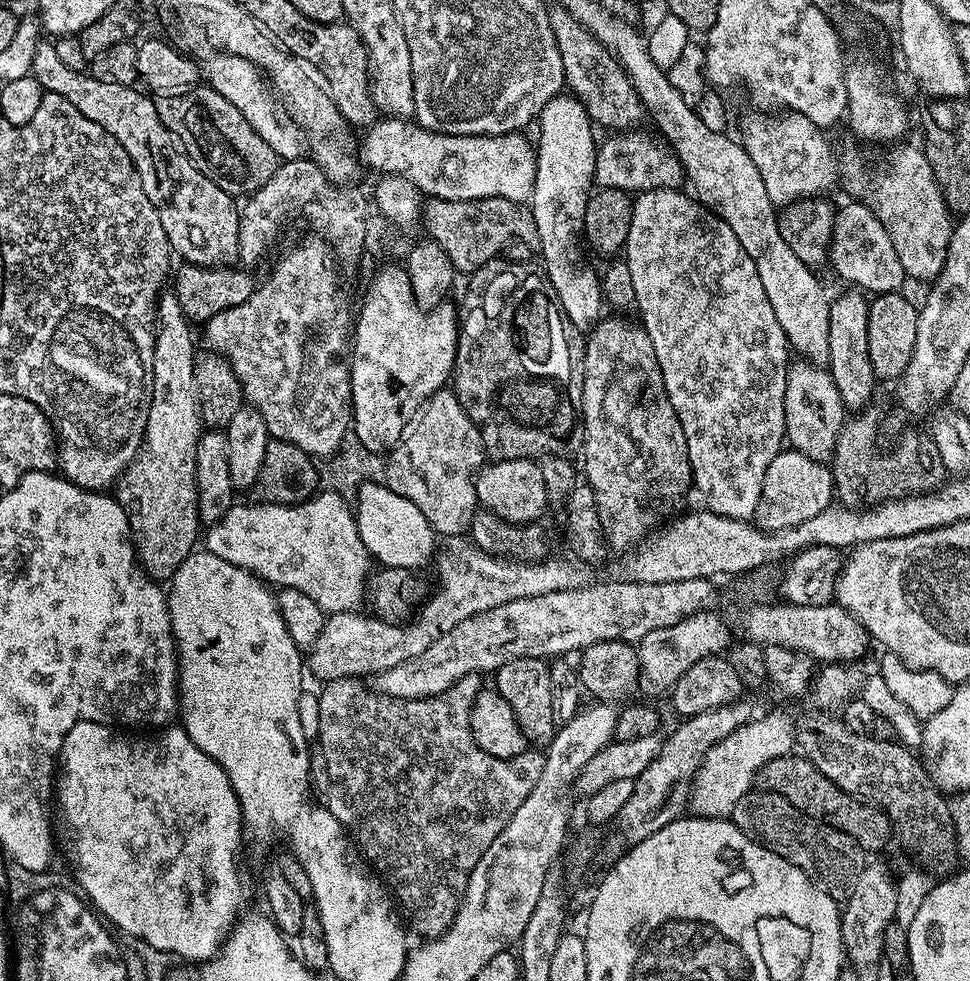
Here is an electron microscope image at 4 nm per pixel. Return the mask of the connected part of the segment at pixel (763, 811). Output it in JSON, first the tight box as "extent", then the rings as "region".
{"extent":[730,790,866,902],"region":[[[759,790],[746,793],[734,806],[730,819],[753,844],[798,866],[831,900],[847,902],[854,894],[866,866],[866,853],[850,834],[842,834],[842,830],[810,818],[810,814],[798,810],[798,806],[778,794]]]}

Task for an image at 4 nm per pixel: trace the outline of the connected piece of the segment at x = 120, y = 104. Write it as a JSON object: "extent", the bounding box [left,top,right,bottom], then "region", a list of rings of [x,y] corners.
{"extent":[31,42,240,268],"region":[[[52,42],[37,48],[31,75],[35,76],[45,92],[58,94],[66,98],[66,102],[78,106],[81,114],[86,114],[90,122],[98,122],[98,126],[105,128],[116,139],[118,146],[122,146],[122,150],[130,154],[130,160],[138,170],[138,178],[142,178],[142,190],[146,190],[146,198],[154,202],[154,210],[159,212],[169,249],[175,255],[177,253],[183,263],[202,265],[204,268],[217,268],[233,267],[239,261],[240,210],[235,199],[194,166],[173,132],[160,121],[157,101],[147,91],[130,84],[102,82],[87,71],[72,70],[55,54],[55,46]]]}

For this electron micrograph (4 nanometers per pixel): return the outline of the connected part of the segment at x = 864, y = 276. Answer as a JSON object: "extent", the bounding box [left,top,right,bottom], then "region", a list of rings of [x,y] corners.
{"extent":[830,202,906,294],"region":[[[848,202],[844,209],[841,207],[836,213],[836,221],[832,227],[830,268],[833,268],[842,279],[849,280],[852,283],[849,285],[868,294],[894,292],[903,289],[905,287],[903,284],[906,284],[902,262],[898,262],[898,254],[894,254],[894,242],[890,242],[890,234],[886,234],[879,218],[865,204],[859,202]]]}

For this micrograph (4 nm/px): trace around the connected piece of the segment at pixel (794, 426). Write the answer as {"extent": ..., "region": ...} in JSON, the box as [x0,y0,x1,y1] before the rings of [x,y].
{"extent":[784,358,846,464],"region":[[[796,358],[789,363],[784,399],[786,426],[784,434],[791,451],[806,454],[806,458],[820,464],[828,464],[836,452],[836,443],[844,429],[846,409],[842,398],[838,398],[838,386],[834,386],[832,375],[821,365]]]}

